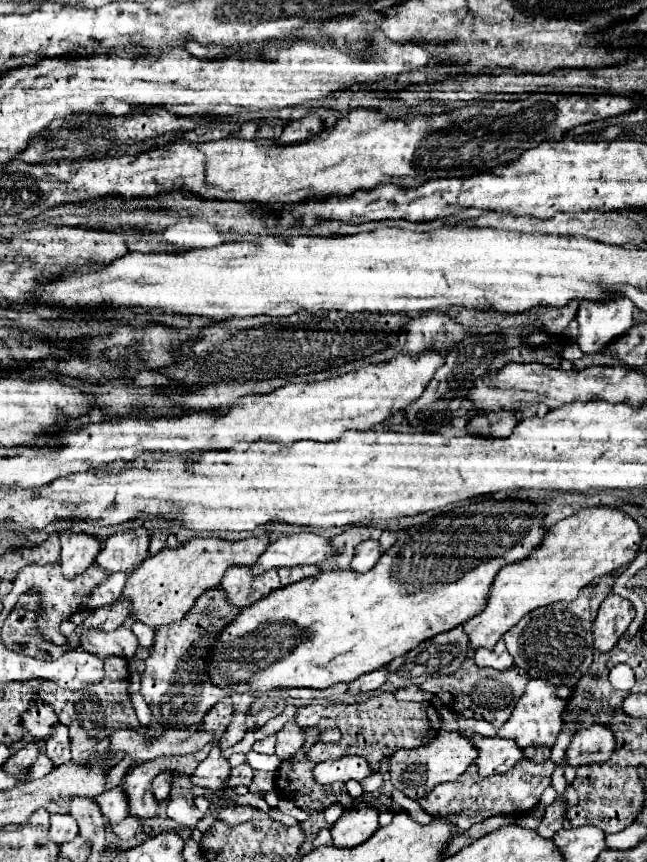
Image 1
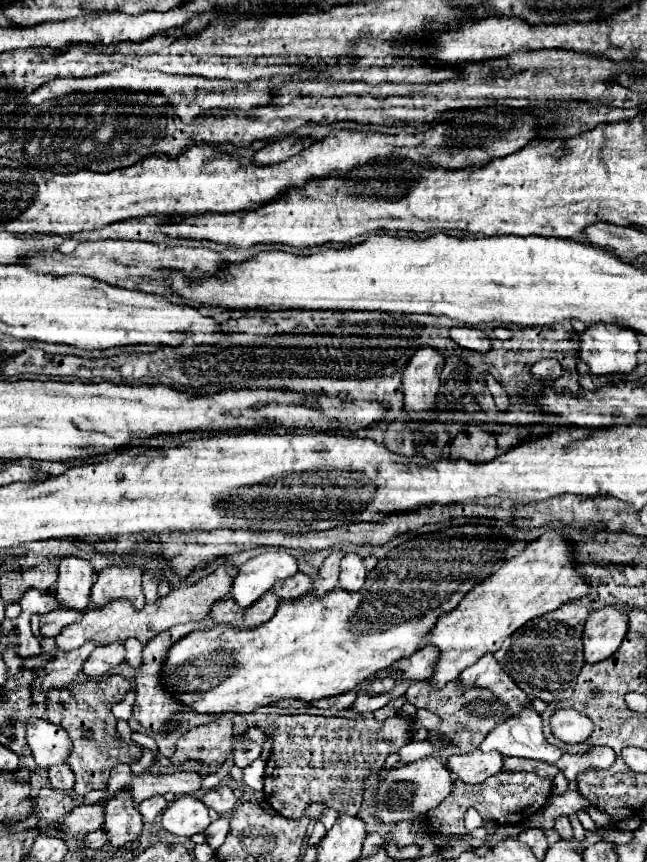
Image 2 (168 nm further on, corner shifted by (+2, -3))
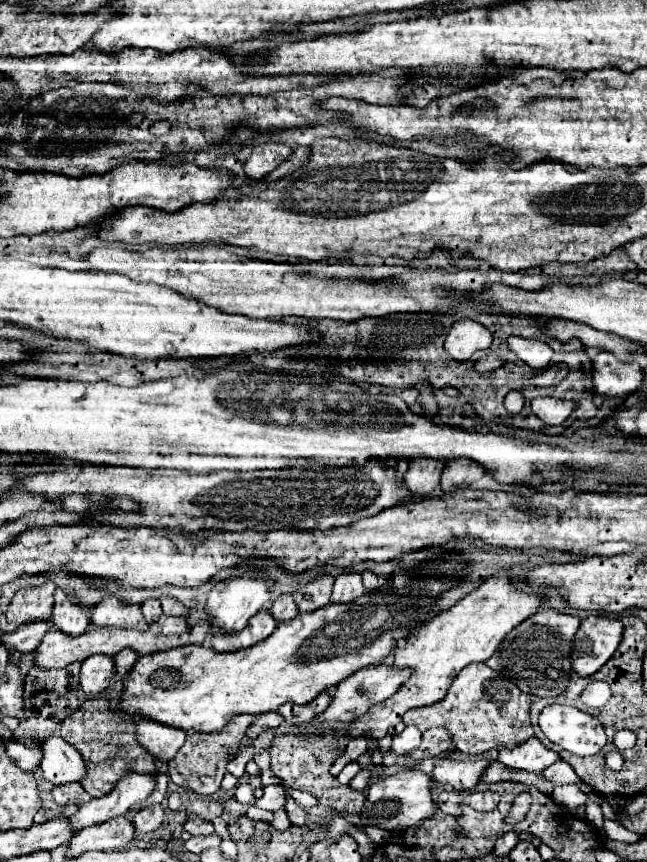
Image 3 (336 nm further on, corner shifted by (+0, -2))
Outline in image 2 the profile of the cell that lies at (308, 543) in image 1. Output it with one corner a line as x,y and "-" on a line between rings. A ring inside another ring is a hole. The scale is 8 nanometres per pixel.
268,550
238,566
230,596
240,608
250,608
268,590
272,590
278,580
286,580
296,572
296,558
288,556
282,550

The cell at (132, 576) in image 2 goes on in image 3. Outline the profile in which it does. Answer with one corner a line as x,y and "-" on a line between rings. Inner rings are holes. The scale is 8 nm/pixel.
106,595
92,611
92,623
102,627
134,627
146,629
140,603
124,603
116,595

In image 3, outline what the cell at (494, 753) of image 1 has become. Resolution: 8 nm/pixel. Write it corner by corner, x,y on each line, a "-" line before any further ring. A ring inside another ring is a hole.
436,759
432,779
436,783
450,783
454,789
474,789
480,781
484,771
488,769
488,759
466,759
466,761
454,761
454,759

